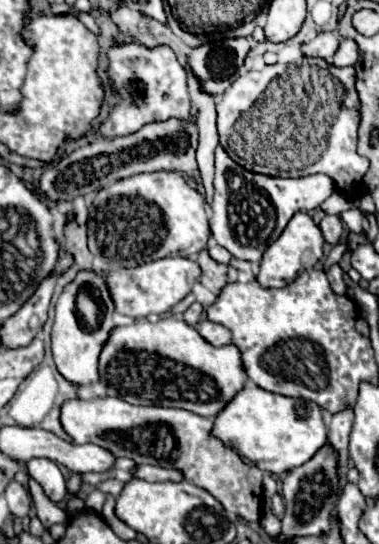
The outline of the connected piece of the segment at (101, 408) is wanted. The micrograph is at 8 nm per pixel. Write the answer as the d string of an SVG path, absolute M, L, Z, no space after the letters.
M103 398L103 400L69 400L61 408L61 424L65 432L73 438L75 444L97 444L109 450L113 456L131 458L135 464L153 464L161 468L171 468L183 472L183 478L193 482L195 486L207 490L213 498L217 498L223 508L245 522L259 522L261 520L261 506L263 506L263 472L257 466L251 466L241 460L241 456L225 446L219 438L211 434L213 420L193 414L189 410L177 408L163 408L163 406L133 406L121 398Z

